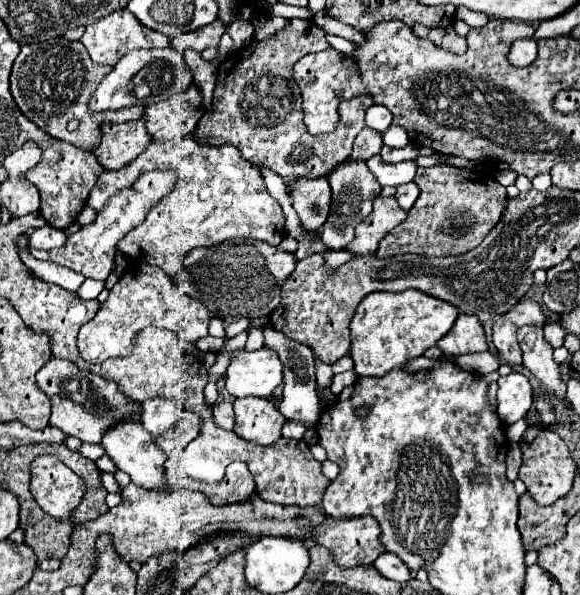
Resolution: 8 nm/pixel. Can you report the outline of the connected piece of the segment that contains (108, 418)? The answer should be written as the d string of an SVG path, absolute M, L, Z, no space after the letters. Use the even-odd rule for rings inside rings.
M52 357L36 375L40 389L52 401L52 415L50 425L62 429L66 435L78 437L84 443L100 443L102 433L118 423L120 419L140 413L140 405L126 399L122 393L118 395L118 387L114 381L102 379L92 371L78 369L74 363L66 359Z

